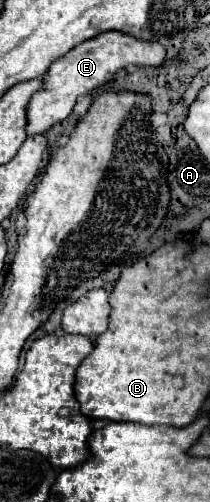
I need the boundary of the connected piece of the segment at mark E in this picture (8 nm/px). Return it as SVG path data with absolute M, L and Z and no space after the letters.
M101 32L95 38L81 42L79 46L75 46L49 66L43 78L43 88L31 96L27 104L27 126L25 126L27 136L43 134L51 126L63 122L71 114L79 94L87 94L107 84L117 70L129 64L159 66L163 60L165 60L165 48L159 42L139 40L123 32Z

